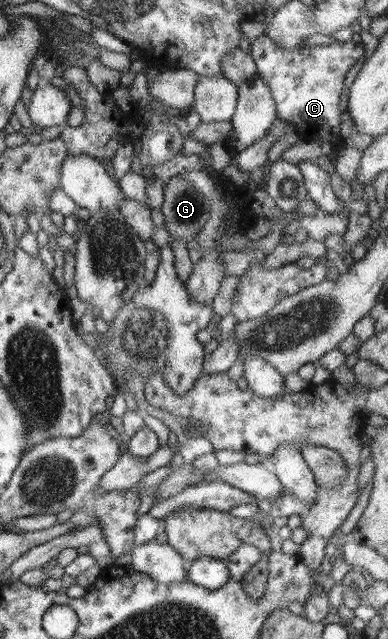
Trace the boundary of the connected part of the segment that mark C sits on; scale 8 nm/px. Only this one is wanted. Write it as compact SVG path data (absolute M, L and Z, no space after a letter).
M261 35L251 42L250 56L255 61L259 76L272 92L276 104L278 118L285 123L291 123L301 139L313 141L327 141L330 144L330 152L339 158L340 151L347 145L341 140L339 124L341 124L341 109L339 100L343 92L343 81L348 70L358 62L365 48L363 43L357 41L335 41L331 44L313 45L310 47L297 47L284 51L272 38Z

